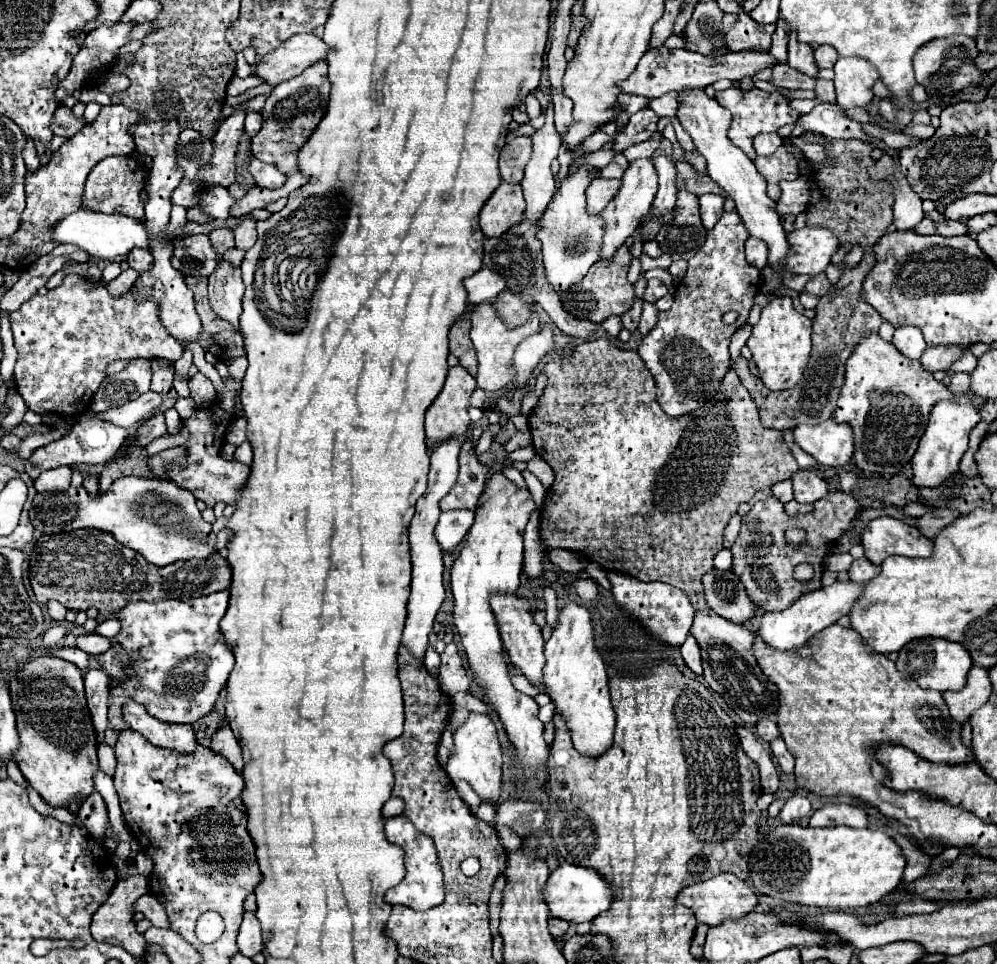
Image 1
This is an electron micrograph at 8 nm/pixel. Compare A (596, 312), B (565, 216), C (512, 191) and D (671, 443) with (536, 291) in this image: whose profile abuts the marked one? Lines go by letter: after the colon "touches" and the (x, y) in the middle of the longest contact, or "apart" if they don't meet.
A: touches (575, 317)
B: touches (542, 259)
C: touches (505, 231)
D: touches (588, 338)

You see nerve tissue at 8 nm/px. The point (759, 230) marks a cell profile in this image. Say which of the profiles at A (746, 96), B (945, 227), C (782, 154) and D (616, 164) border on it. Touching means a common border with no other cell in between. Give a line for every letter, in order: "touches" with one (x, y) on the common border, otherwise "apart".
A: touches (728, 130)
B: apart
C: touches (766, 181)
D: apart

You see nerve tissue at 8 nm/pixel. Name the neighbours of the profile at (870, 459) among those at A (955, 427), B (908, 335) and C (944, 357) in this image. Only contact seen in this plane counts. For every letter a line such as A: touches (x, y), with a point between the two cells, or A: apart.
A: touches (927, 423)
B: touches (902, 353)
C: touches (924, 368)

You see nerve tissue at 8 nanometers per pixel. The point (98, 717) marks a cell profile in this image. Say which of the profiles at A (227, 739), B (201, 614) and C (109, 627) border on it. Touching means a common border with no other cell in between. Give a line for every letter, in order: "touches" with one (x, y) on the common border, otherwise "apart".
A: apart
B: touches (109, 691)
C: apart

